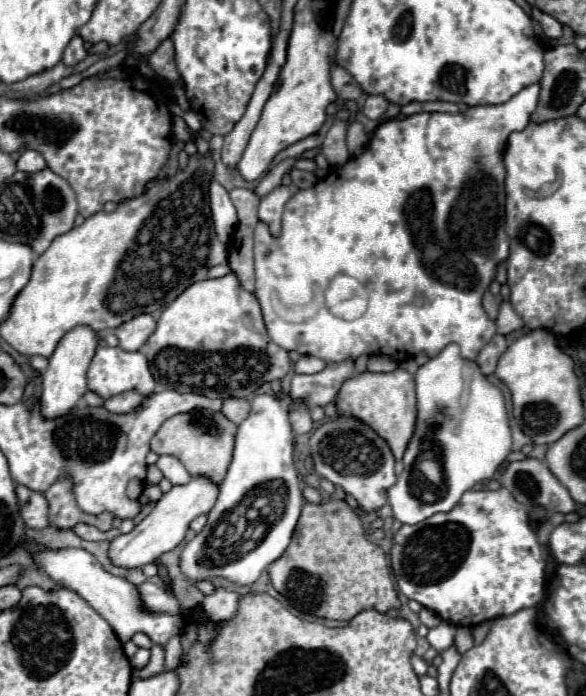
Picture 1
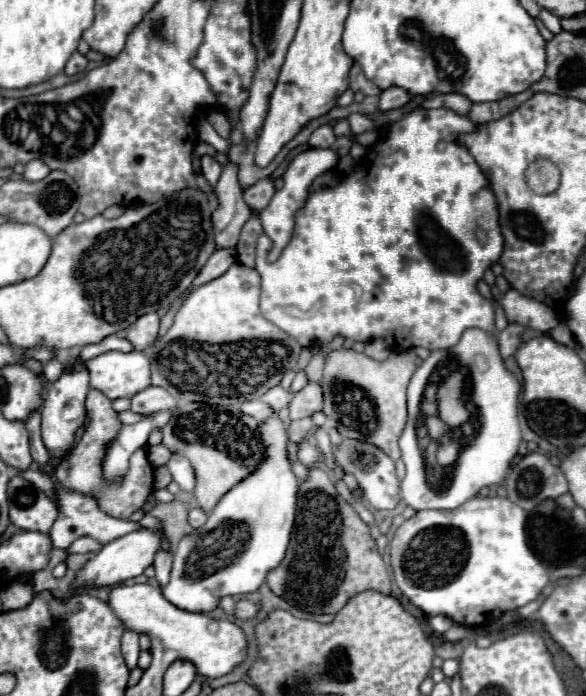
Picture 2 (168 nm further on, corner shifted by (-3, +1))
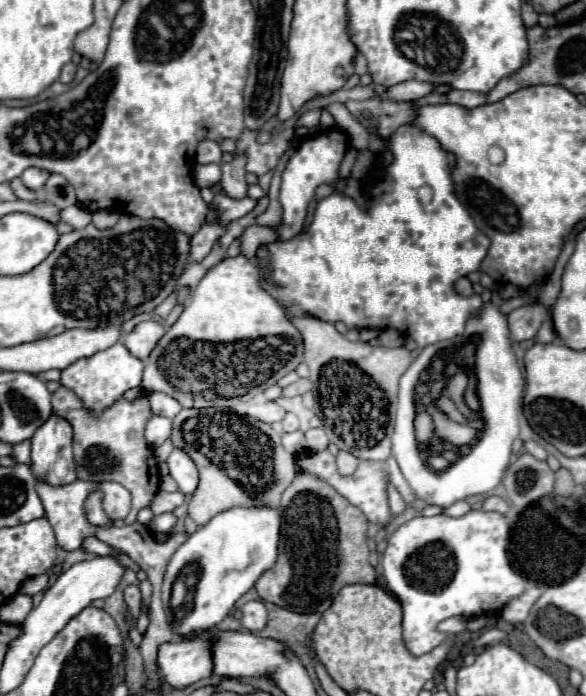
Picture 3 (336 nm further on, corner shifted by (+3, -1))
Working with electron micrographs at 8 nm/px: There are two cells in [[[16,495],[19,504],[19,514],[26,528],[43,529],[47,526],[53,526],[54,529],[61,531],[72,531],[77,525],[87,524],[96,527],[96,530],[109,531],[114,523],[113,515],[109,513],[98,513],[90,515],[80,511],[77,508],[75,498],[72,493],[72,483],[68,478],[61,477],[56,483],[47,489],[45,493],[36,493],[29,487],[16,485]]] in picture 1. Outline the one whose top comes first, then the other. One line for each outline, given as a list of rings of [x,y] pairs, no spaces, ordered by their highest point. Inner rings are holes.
[[[61,477],[44,494],[48,502],[48,520],[54,529],[72,531],[80,524],[94,526],[96,530],[102,532],[112,529],[115,520],[113,515],[109,513],[90,515],[77,508],[72,493],[72,483],[68,478]]]
[[[16,485],[19,514],[26,528],[43,529],[50,526],[48,520],[48,502],[45,494],[36,493],[29,487]]]

